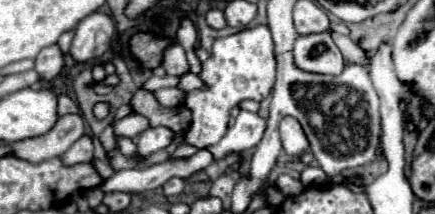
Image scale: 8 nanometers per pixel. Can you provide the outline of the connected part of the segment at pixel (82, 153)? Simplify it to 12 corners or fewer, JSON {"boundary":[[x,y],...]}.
{"boundary":[[83,135],[63,155],[63,165],[89,163],[93,141]]}

